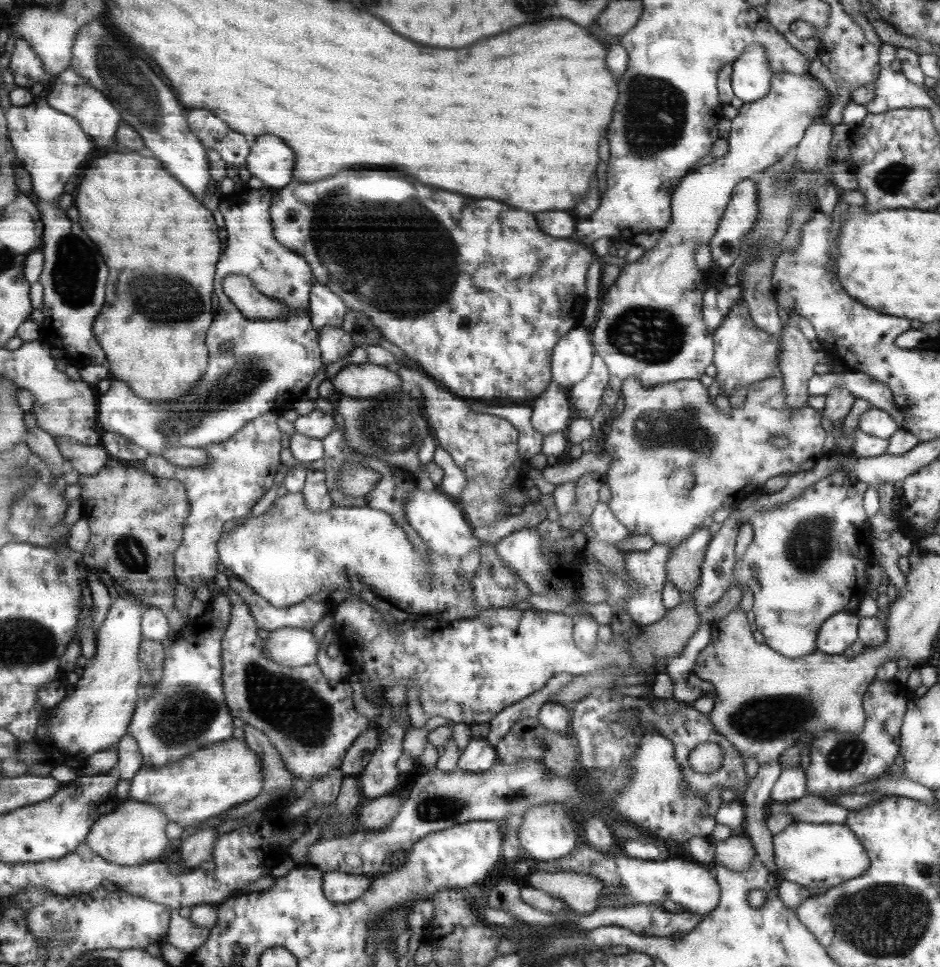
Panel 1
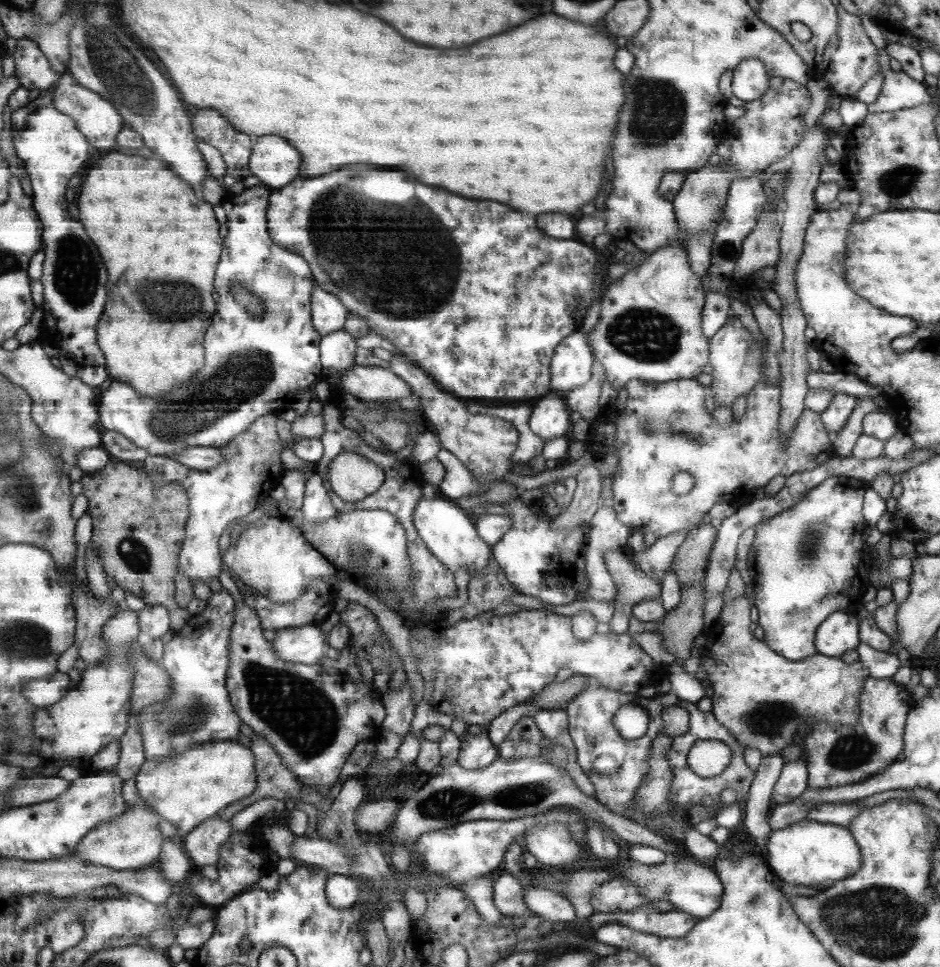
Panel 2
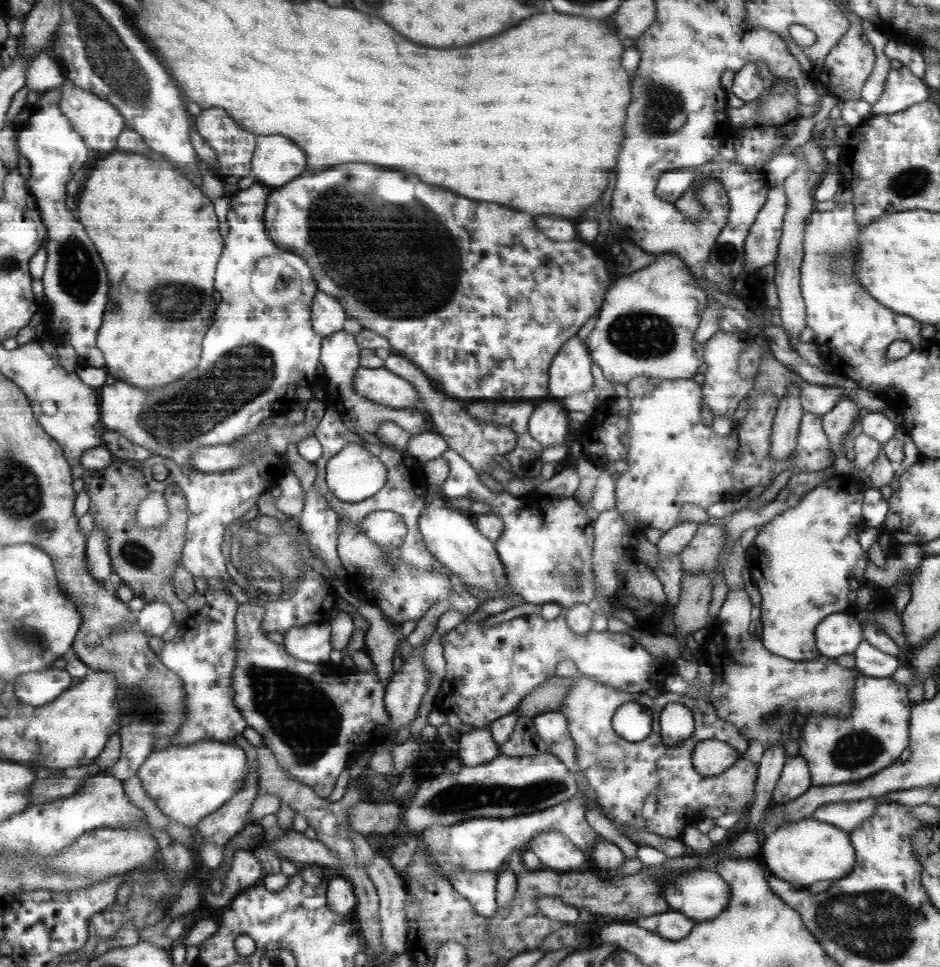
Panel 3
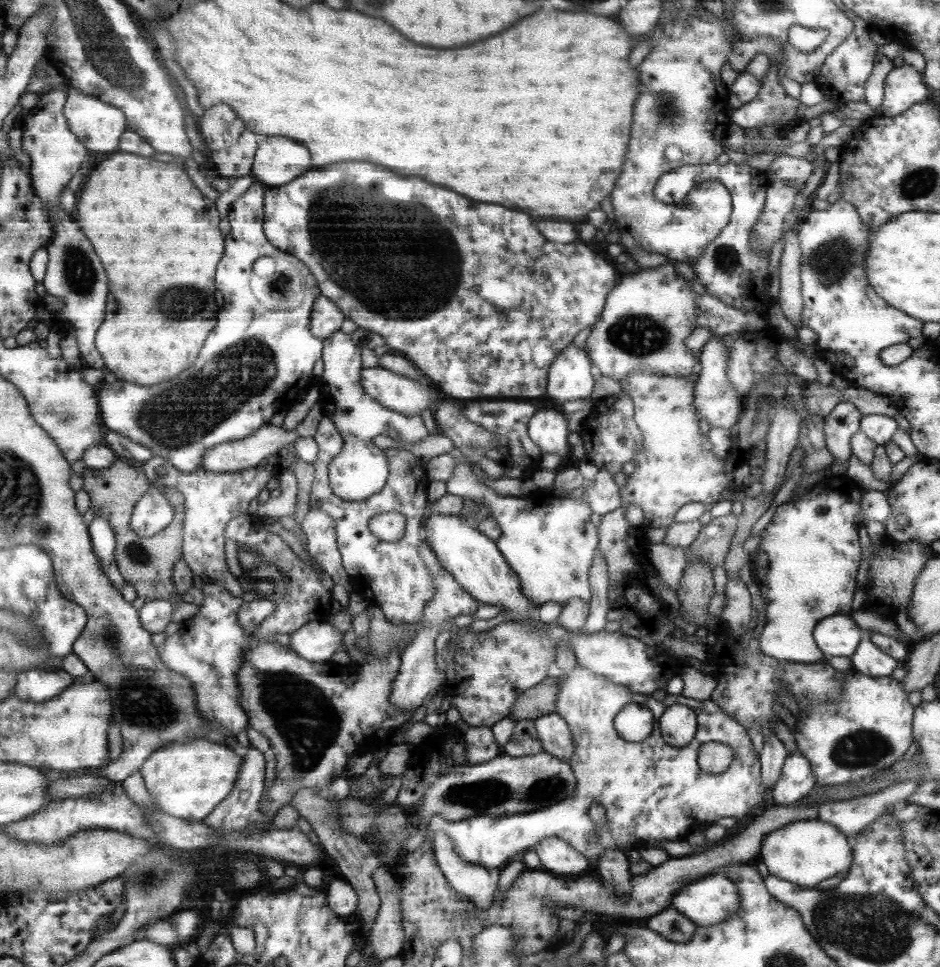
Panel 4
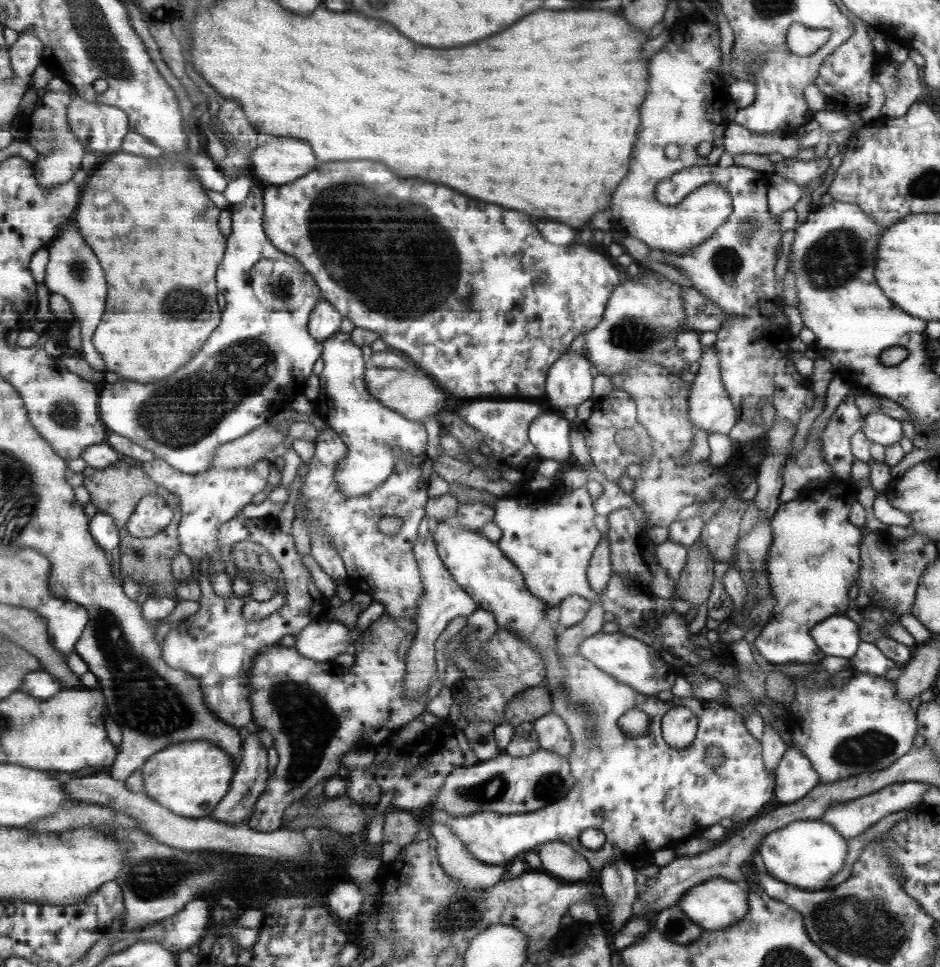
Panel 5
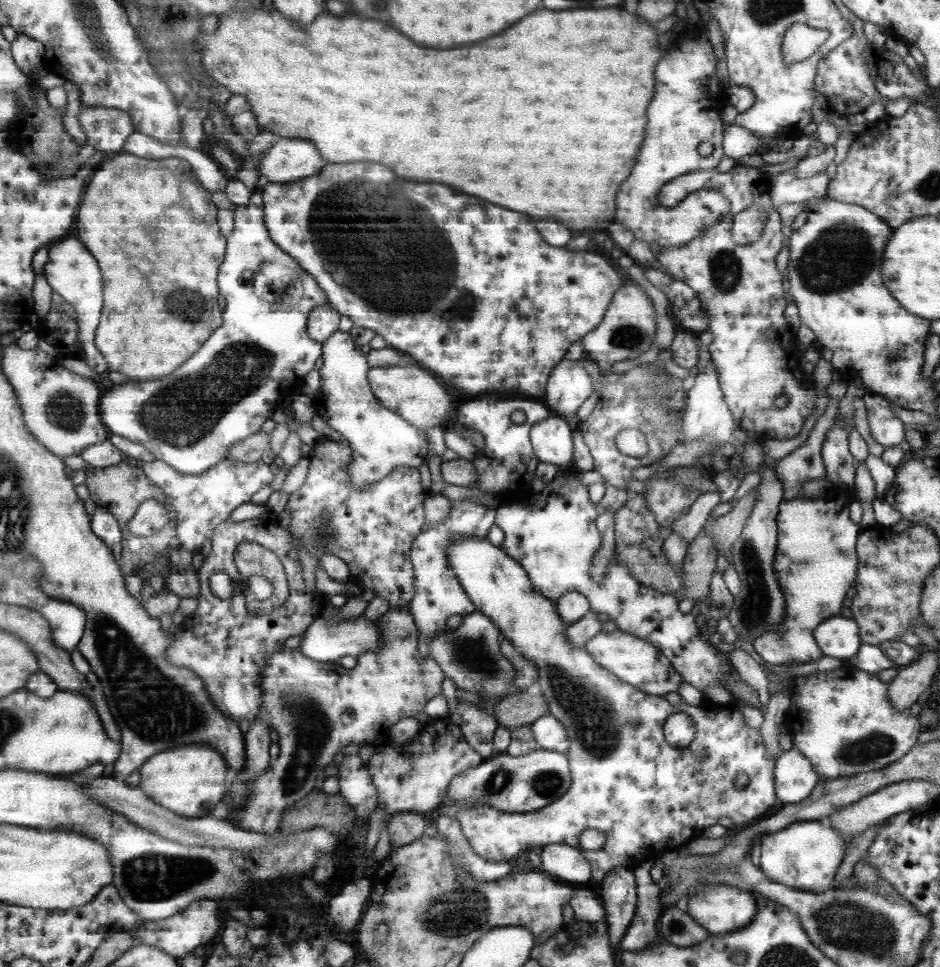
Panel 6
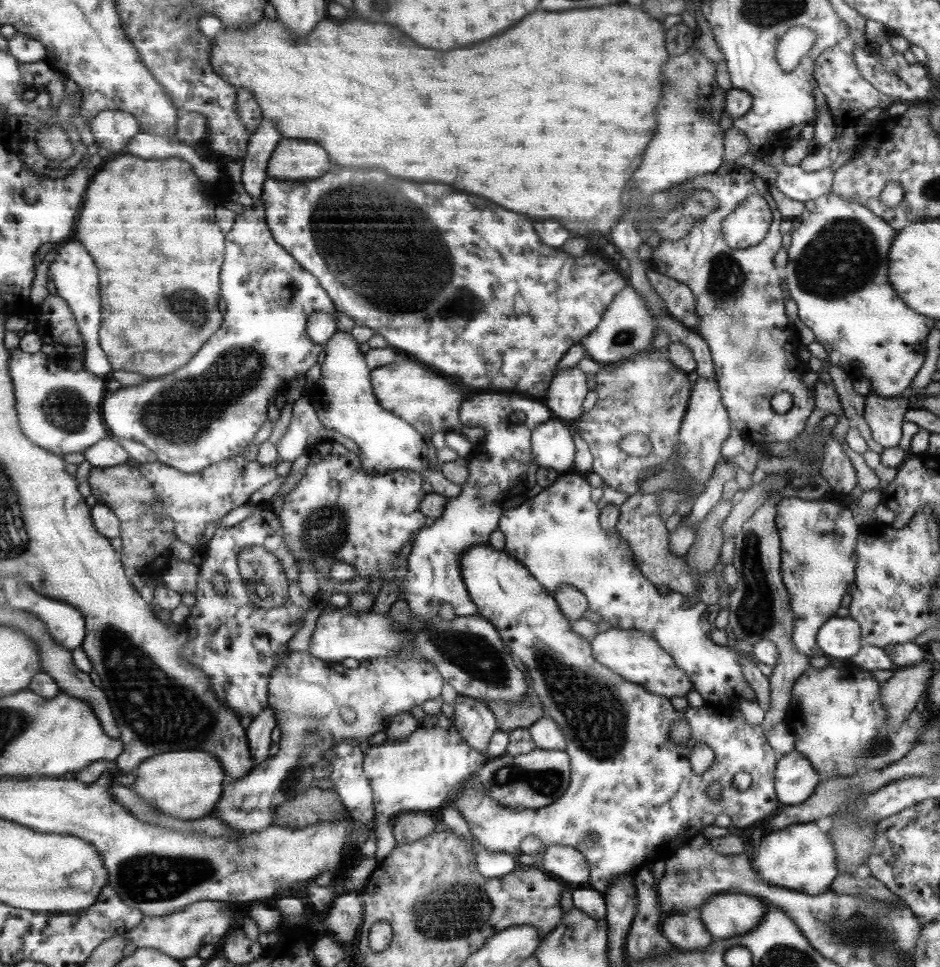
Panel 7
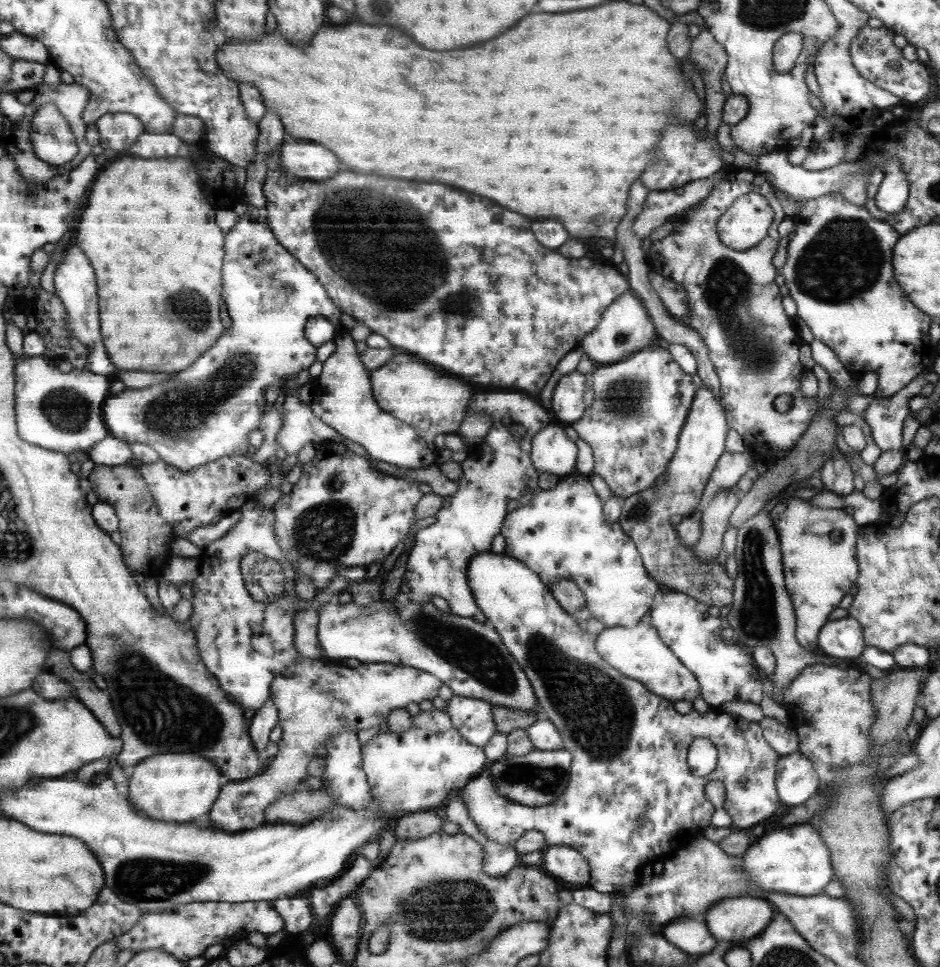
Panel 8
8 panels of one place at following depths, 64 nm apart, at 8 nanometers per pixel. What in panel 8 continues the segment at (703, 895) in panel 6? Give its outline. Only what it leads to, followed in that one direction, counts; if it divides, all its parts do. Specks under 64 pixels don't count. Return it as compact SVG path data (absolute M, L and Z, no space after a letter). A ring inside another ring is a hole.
M751 896L725 898L711 904L705 912L705 923L716 940L734 941L736 944L744 944L747 940L757 938L772 922L776 909L767 899L759 899Z

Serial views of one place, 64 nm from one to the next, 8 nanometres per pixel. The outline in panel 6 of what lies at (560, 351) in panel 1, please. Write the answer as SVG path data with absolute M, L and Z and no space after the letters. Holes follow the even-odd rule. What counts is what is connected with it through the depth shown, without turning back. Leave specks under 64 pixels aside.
M565 358L553 368L549 376L549 386L545 388L546 404L558 415L577 414L580 405L593 394L593 384L583 358Z

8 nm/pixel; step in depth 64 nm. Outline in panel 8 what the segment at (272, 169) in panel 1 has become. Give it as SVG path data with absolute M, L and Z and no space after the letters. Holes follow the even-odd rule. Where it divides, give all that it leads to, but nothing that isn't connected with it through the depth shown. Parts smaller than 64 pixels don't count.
M285 142L281 150L281 172L306 180L323 181L333 177L344 168L336 153L313 142L298 144Z

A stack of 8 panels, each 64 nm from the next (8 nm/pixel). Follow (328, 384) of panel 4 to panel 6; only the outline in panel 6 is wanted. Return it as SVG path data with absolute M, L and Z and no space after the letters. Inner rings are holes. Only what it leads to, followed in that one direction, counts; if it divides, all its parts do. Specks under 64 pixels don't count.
M335 332L322 345L321 387L314 397L314 404L322 420L349 442L353 457L348 466L349 480L362 489L385 479L402 465L418 469L420 464L428 462L426 431L416 428L378 400L369 384L368 357L352 340L351 334Z

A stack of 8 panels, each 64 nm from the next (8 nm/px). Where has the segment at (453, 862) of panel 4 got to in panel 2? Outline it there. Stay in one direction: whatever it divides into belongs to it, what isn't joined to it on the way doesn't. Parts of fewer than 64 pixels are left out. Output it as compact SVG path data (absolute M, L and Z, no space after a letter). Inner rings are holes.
M490 873L472 881L467 881L460 889L473 903L476 912L482 918L496 923L503 918L503 914L494 906L493 882L489 875Z

